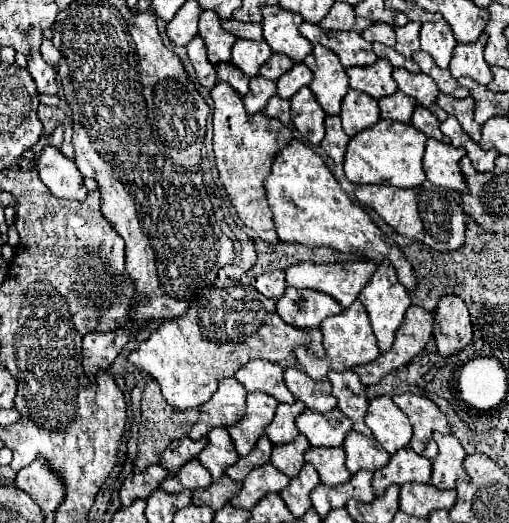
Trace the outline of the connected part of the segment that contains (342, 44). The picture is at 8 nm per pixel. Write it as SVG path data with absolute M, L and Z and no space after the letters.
M304 22L298 30L312 44L322 44L330 48L340 58L340 64L344 68L370 66L378 60L372 44L366 42L358 32L326 32L318 24L310 22Z

